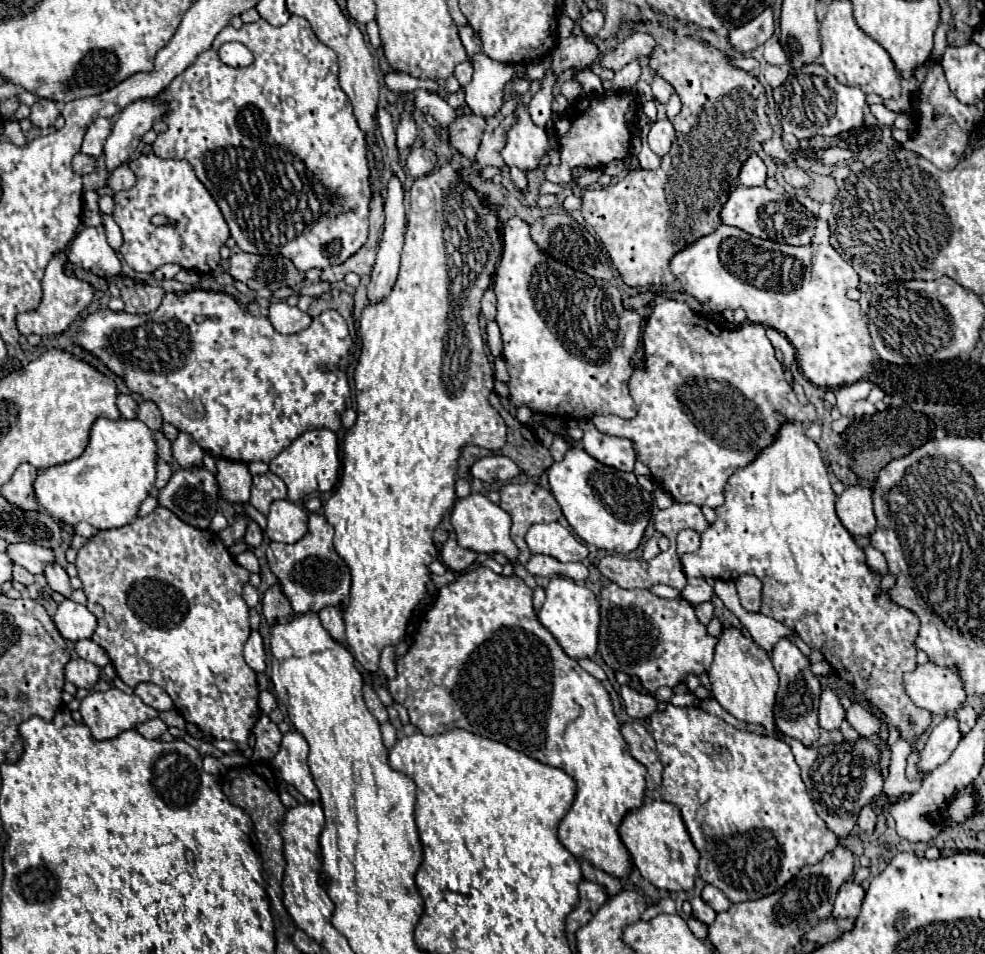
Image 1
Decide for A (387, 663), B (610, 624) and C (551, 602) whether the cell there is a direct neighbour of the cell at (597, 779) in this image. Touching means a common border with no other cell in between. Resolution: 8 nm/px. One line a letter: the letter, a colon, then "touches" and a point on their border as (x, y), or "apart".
A: touches (395, 669)
B: apart
C: touches (554, 638)

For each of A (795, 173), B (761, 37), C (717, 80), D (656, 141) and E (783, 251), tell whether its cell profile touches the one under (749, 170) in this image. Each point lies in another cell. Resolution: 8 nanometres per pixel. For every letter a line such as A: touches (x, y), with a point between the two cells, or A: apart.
A: apart
B: apart
C: touches (742, 166)
D: apart
E: apart

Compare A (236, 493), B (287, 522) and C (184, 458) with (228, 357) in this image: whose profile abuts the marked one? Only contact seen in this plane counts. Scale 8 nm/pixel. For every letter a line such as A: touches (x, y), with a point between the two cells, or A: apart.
A: touches (232, 460)
B: apart
C: touches (193, 438)

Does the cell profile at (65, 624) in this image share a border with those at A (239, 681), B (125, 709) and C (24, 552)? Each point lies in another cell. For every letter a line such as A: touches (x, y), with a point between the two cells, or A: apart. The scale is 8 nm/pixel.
A: touches (96, 619)
B: apart
C: apart

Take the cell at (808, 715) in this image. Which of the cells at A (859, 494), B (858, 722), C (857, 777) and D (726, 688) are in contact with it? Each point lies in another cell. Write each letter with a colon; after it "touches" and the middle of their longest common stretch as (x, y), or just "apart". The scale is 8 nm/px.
A: apart
B: apart
C: touches (802, 742)
D: touches (775, 693)

